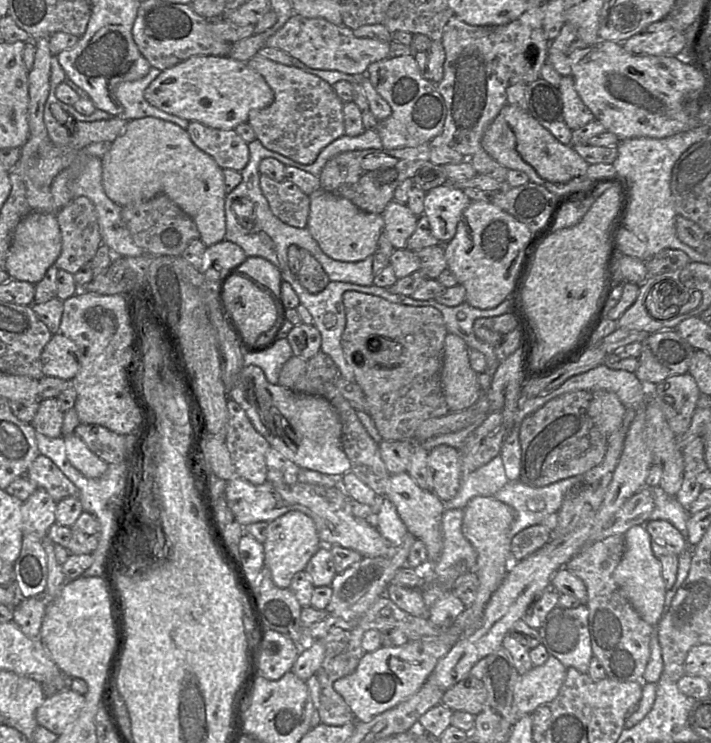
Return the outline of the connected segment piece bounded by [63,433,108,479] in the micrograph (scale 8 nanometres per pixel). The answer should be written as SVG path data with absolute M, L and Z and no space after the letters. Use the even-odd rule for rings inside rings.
M71 433L63 438L69 462L85 477L95 479L106 472L108 464L91 452L77 435Z

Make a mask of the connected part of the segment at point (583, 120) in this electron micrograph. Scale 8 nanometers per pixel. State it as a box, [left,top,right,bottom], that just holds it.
[558,76,595,130]

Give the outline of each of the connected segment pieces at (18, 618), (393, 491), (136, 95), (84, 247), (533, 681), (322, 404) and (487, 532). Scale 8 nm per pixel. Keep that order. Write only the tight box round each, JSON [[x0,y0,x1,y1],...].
[[13,596,46,638],[385,474,445,564],[114,68,189,130],[54,197,103,275],[514,656,567,721],[228,365,351,476],[457,496,516,639]]

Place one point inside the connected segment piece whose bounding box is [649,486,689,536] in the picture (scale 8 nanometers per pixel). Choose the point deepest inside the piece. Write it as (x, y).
(667, 508)

